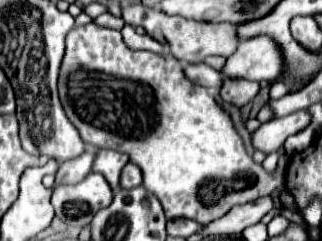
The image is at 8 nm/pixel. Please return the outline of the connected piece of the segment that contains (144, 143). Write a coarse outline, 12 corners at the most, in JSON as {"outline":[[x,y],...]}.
{"outline":[[91,22],[59,96],[169,220],[285,190],[175,56]]}

